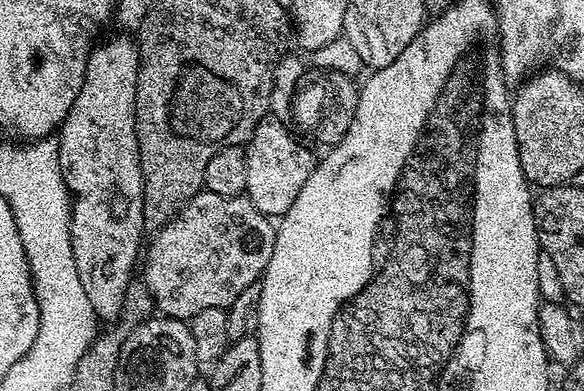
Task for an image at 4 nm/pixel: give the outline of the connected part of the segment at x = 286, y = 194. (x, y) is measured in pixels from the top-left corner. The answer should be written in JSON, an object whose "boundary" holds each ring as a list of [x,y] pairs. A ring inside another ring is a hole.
{"boundary":[[[265,118],[246,145],[246,195],[251,204],[269,218],[286,215],[290,206],[294,206],[294,198],[298,198],[298,190],[306,186],[306,178],[310,178],[318,163],[311,150],[288,133],[288,127],[283,120]]]}

